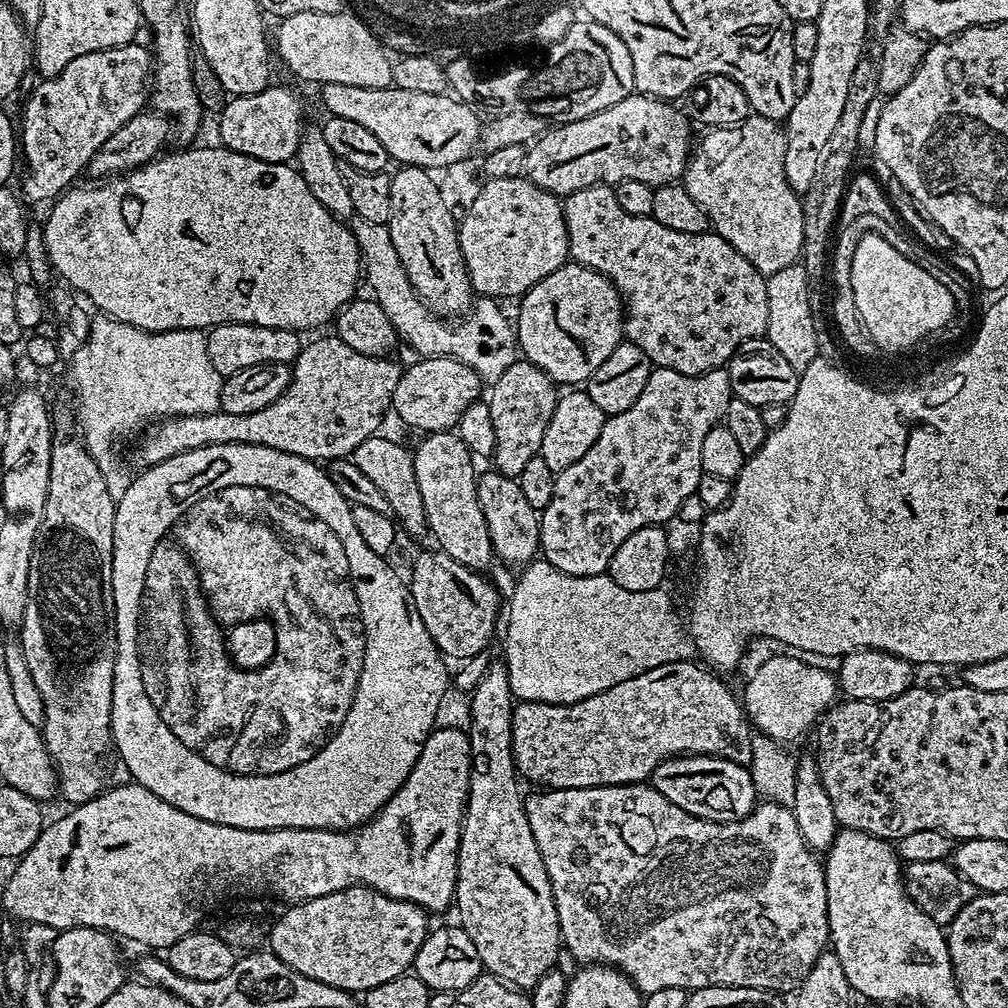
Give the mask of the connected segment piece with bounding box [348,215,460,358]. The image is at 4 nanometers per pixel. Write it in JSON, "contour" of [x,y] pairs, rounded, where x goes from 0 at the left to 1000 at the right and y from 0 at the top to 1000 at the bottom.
{"contour":[[[350,213],[345,220],[346,226],[352,234],[356,244],[359,270],[362,281],[366,282],[368,293],[381,308],[394,334],[400,337],[413,349],[416,354],[448,353],[448,341],[444,341],[444,333],[456,329],[454,319],[447,321],[443,316],[434,313],[427,305],[418,297],[407,282],[406,274],[396,259],[395,248],[388,239],[384,222],[365,220],[358,214]]]}

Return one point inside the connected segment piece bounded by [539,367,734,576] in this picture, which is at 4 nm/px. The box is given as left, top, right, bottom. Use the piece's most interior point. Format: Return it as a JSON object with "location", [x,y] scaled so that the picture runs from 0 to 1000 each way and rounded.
{"location":[643,456]}

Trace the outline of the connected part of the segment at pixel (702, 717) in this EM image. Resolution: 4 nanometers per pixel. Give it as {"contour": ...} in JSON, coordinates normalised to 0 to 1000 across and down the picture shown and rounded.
{"contour":[[[689,656],[661,658],[658,661],[641,665],[641,669],[633,669],[629,673],[621,673],[621,677],[613,677],[613,681],[605,681],[605,685],[597,685],[597,688],[589,688],[577,696],[568,698],[543,698],[542,696],[516,696],[508,703],[508,751],[512,753],[512,765],[521,775],[529,774],[541,783],[549,782],[600,782],[610,778],[634,778],[646,771],[654,758],[672,749],[717,750],[729,758],[741,761],[747,754],[747,723],[740,713],[735,695],[714,675],[713,670],[700,664]]]}

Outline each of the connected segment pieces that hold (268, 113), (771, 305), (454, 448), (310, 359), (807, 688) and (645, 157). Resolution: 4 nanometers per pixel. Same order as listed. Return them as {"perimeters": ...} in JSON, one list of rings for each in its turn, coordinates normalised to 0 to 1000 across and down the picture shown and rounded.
{"perimeters":[[[[267,85],[256,93],[232,95],[218,111],[218,139],[223,147],[269,163],[284,163],[293,156],[304,120],[298,99],[286,87]]],[[[797,261],[776,264],[760,276],[760,296],[762,297],[762,328],[760,335],[780,354],[780,359],[791,367],[804,363],[814,352],[814,330],[808,327],[806,301],[804,300],[804,283]]],[[[448,427],[426,429],[418,437],[421,438],[409,448],[409,457],[423,506],[424,527],[433,535],[432,543],[450,558],[469,567],[483,568],[490,559],[490,549],[478,502],[474,502],[474,464],[468,461],[468,448]]],[[[332,331],[317,333],[307,341],[305,338],[288,364],[290,378],[288,383],[284,383],[280,395],[268,399],[268,403],[260,403],[260,407],[252,407],[252,411],[224,411],[217,408],[191,413],[172,413],[154,418],[150,423],[142,426],[141,436],[138,438],[140,440],[135,444],[136,458],[139,462],[150,462],[165,454],[171,454],[178,448],[217,440],[268,442],[272,446],[280,446],[284,450],[296,450],[300,454],[314,458],[328,458],[348,453],[349,447],[359,442],[363,435],[378,428],[377,420],[380,419],[381,412],[386,412],[391,387],[395,383],[395,375],[399,368],[398,362],[393,362],[384,352],[367,354],[363,351],[355,351]]],[[[778,649],[782,651],[766,651],[759,659],[754,659],[750,663],[750,668],[742,675],[740,683],[740,710],[748,719],[751,727],[763,730],[773,738],[786,740],[789,734],[794,734],[798,729],[805,727],[813,717],[814,710],[830,697],[831,694],[831,675],[817,663],[813,663],[813,658],[803,657],[790,649]]],[[[628,93],[588,115],[548,125],[552,127],[545,126],[540,134],[534,139],[529,139],[523,148],[519,174],[526,182],[557,196],[569,188],[577,188],[590,183],[610,185],[613,181],[621,181],[621,177],[641,181],[649,188],[654,187],[656,183],[672,182],[683,165],[688,139],[687,143],[688,124],[684,116],[676,108],[675,112],[671,106],[670,102],[653,99],[650,95]]]]}

